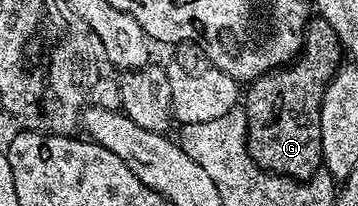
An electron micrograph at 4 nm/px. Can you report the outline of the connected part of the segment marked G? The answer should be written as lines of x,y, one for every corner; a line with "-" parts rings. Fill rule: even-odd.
316,16
304,31
304,44
295,59
250,83
242,98
248,117
248,151
262,169
297,180
307,180
321,169
322,96
341,64
342,47
334,28
325,18

